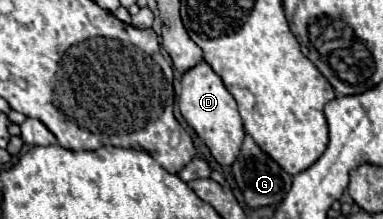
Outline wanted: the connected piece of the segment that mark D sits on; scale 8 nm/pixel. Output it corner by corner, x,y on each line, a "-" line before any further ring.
200,61
198,65
194,65
194,69
188,69
186,73
182,73
182,93
178,103
180,103
182,117
198,133
198,137
208,145
214,159
220,165
232,165
244,139
242,119
238,115
234,97
230,95
222,79
214,73
214,69
206,61

